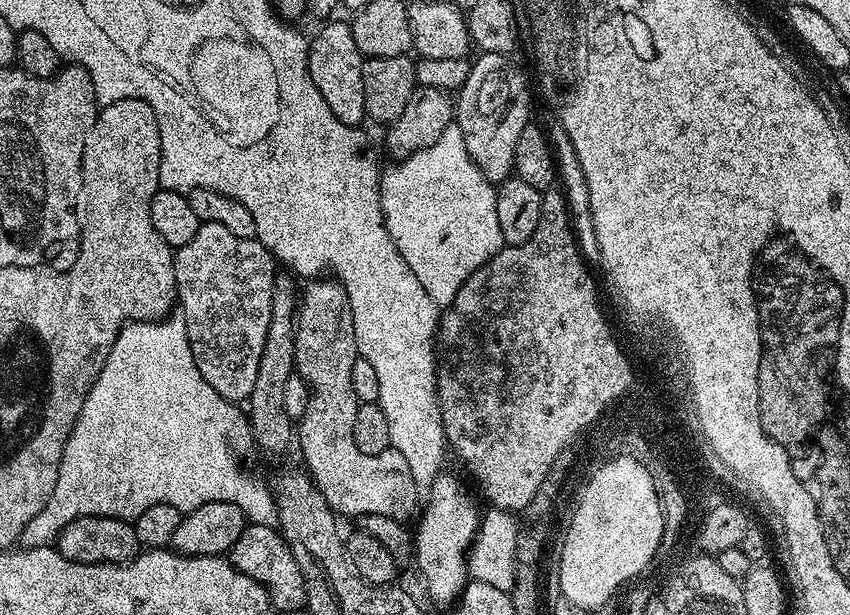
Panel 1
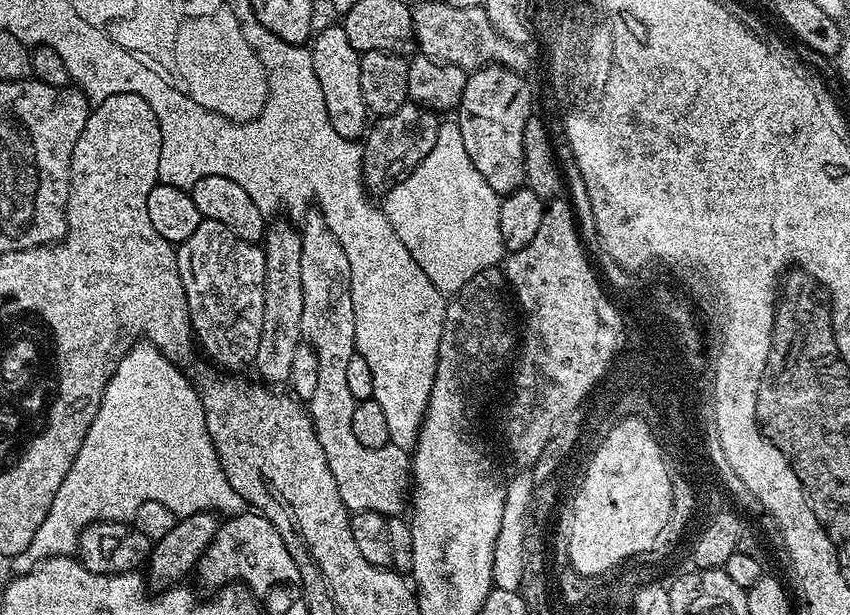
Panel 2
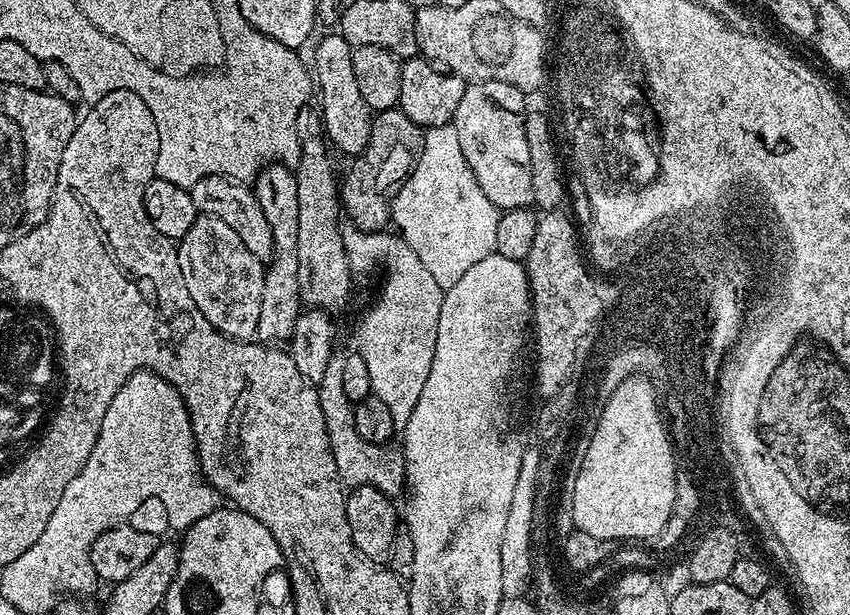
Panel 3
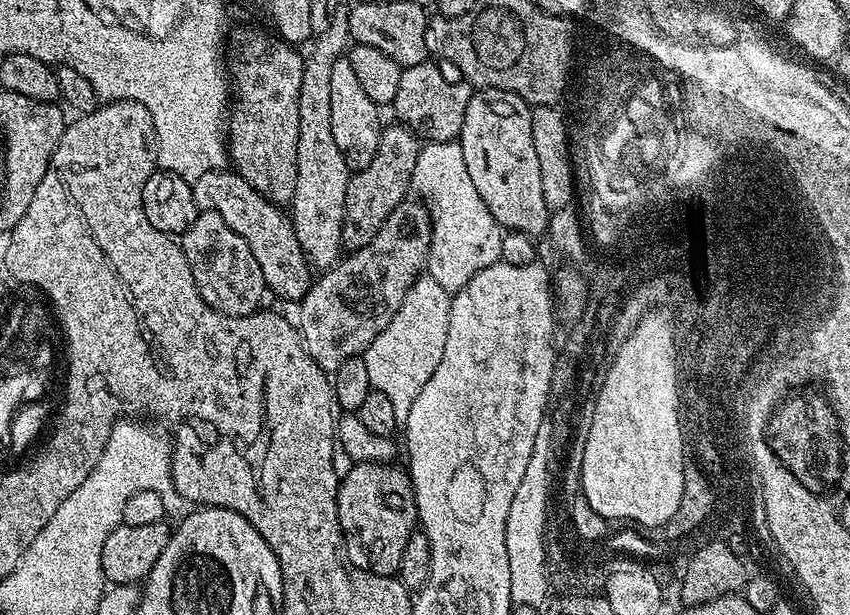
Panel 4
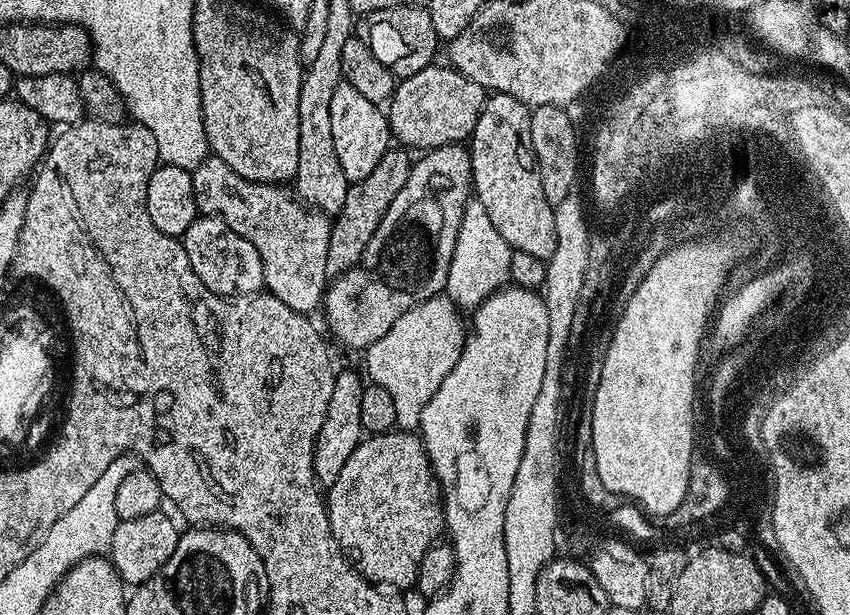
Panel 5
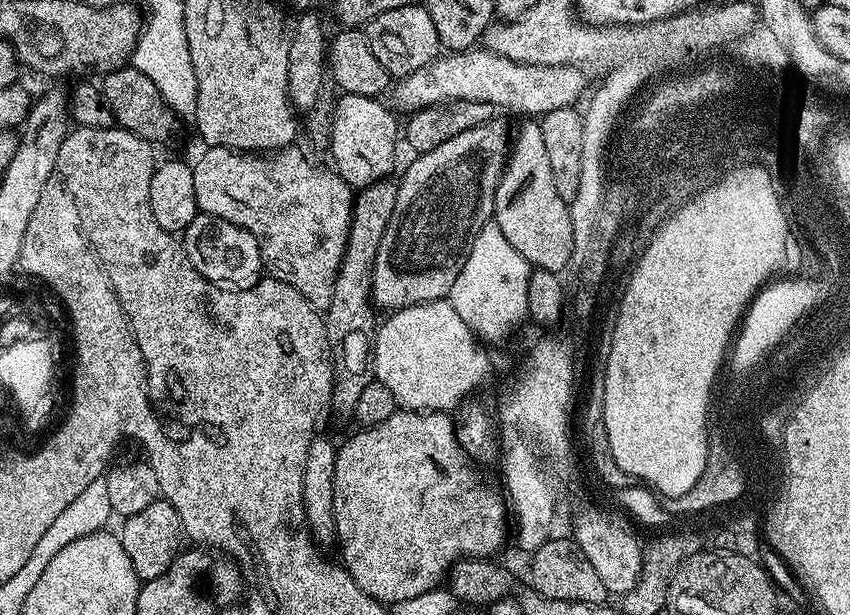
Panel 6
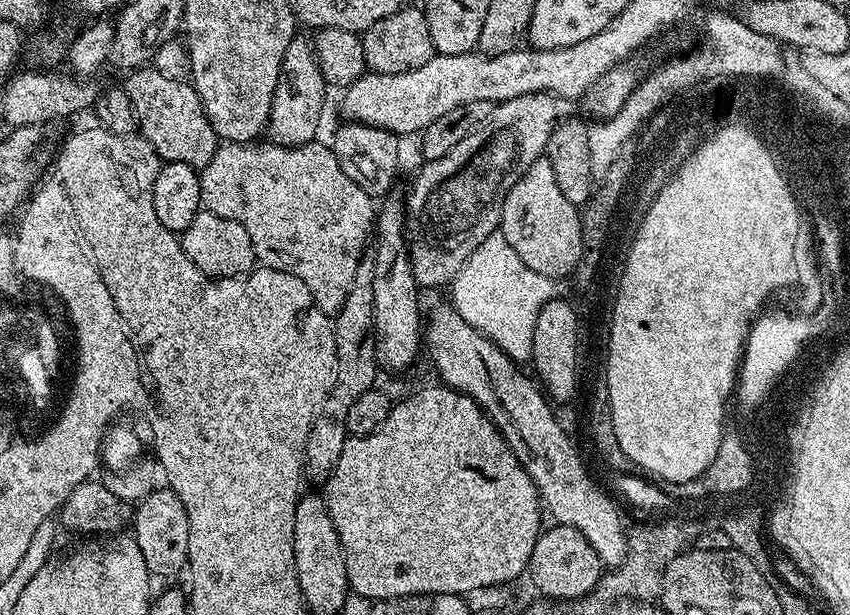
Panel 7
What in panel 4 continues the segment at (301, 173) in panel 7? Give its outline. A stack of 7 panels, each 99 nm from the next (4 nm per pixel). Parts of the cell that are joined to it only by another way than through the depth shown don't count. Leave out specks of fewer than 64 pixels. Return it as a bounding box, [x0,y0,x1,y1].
[191,170,314,300]

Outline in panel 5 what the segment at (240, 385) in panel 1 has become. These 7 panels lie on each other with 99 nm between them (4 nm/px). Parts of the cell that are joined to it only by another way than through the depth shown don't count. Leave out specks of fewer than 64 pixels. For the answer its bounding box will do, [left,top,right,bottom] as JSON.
[182,215,264,298]

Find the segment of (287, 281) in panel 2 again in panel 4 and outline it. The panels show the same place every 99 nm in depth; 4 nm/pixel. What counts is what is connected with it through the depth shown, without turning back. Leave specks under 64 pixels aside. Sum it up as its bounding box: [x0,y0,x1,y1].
[226,28,304,206]

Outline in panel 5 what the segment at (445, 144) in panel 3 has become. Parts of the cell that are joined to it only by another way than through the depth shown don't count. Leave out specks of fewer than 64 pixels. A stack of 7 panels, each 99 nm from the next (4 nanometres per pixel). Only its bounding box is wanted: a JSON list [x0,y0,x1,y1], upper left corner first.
[446,202,513,310]

